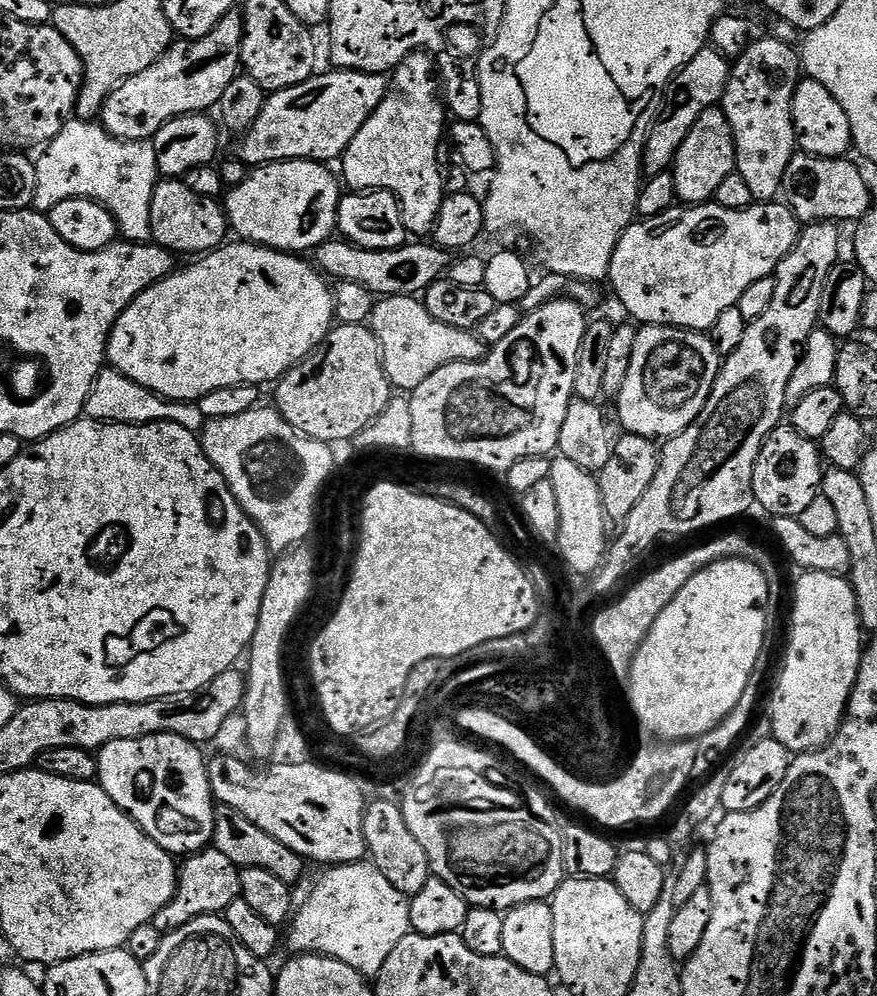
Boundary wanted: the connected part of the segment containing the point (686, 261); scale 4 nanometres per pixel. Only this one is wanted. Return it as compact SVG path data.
M715 202L691 206L673 206L657 216L637 219L626 229L614 250L614 258L610 262L610 270L608 271L608 280L610 285L612 284L613 290L616 291L621 306L633 316L631 319L637 325L663 324L673 328L687 328L689 332L707 333L714 326L714 322L718 322L722 310L735 308L742 298L742 294L746 294L746 286L754 286L754 282L758 282L758 278L766 278L775 273L777 266L784 261L784 256L790 254L790 250L796 245L796 239L800 237L801 231L801 221L797 220L791 208L784 202L756 202L751 208L743 208L742 210L726 210L721 204Z

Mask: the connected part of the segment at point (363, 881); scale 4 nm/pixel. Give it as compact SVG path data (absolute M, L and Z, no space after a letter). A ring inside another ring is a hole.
M370 860L335 865L325 872L302 908L295 911L286 946L295 955L330 956L374 978L394 947L411 931L409 897L395 889Z

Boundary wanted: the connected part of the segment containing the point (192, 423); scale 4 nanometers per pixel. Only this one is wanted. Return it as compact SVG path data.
M111 366L105 367L98 374L86 398L84 416L90 420L100 420L103 424L153 424L158 421L174 421L197 434L203 431L208 421L197 403L166 400L162 396L156 396Z

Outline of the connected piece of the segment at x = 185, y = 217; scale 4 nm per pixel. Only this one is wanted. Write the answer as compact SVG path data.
M164 178L157 183L150 206L150 222L152 223L152 240L173 254L179 254L179 252L207 254L220 247L230 236L228 214L224 210L223 203L217 198L202 198L202 194L194 194L190 186L186 186L180 178Z

